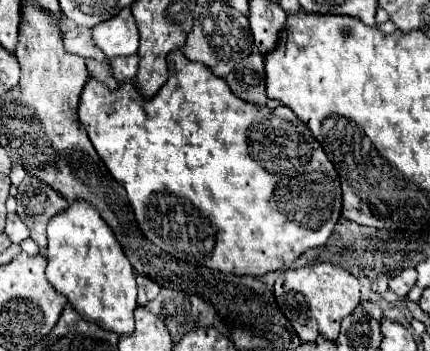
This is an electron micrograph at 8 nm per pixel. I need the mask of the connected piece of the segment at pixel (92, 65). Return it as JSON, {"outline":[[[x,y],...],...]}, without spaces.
{"outline":[[[90,59],[90,61],[86,61],[86,67],[88,67],[88,73],[90,73],[90,77],[94,77],[94,79],[102,81],[104,85],[108,85],[108,89],[116,89],[116,87],[118,87],[118,81],[112,77],[110,65],[106,65],[106,63],[108,63],[108,61],[102,61],[102,63],[98,63],[98,61]]]}

